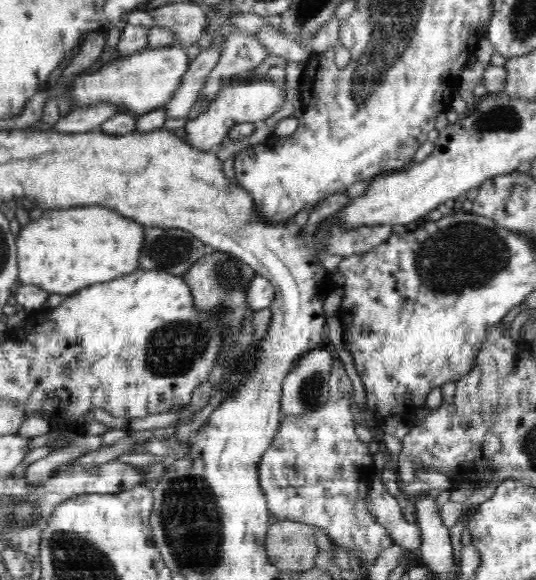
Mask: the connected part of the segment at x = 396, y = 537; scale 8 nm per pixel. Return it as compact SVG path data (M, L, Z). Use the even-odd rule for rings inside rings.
M380 473L374 476L374 484L369 488L367 497L370 513L385 526L393 542L403 549L418 550L421 544L420 527L405 520L398 500L388 493Z

